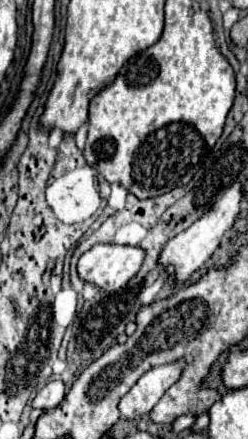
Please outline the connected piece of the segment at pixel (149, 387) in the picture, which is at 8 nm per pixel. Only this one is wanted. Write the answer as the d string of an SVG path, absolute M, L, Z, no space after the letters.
M175 361L147 371L119 401L121 417L139 419L141 415L147 415L163 397L163 393L181 377L183 367L185 367L183 361Z

